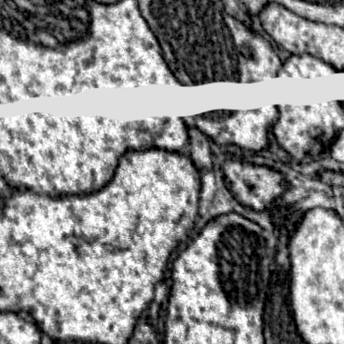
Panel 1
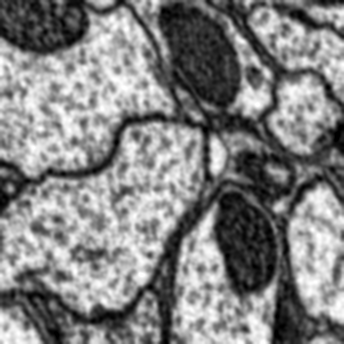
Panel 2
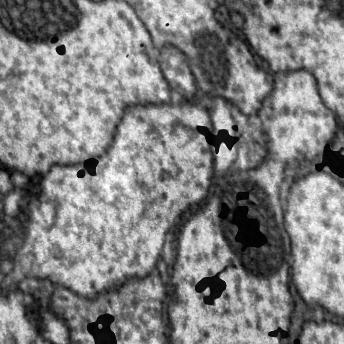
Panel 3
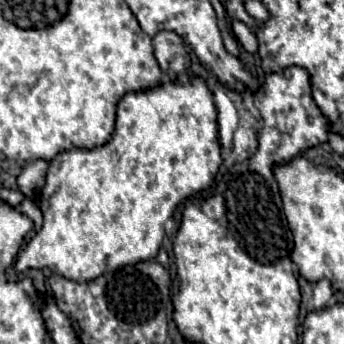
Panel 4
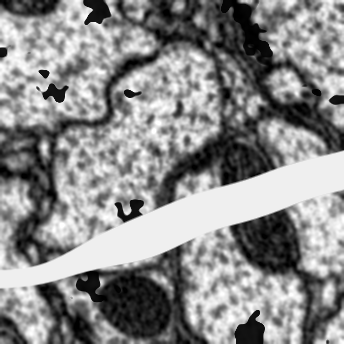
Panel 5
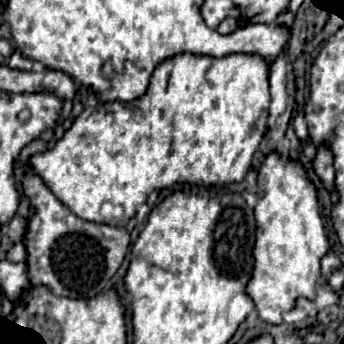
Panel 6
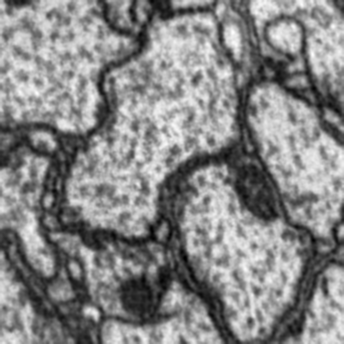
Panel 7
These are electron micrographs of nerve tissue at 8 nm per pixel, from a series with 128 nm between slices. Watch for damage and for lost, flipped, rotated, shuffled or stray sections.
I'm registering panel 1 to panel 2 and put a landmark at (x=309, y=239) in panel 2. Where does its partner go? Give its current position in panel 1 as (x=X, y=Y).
(x=309, y=246)

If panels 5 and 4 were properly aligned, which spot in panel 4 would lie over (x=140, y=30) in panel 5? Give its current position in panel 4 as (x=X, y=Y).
(x=141, y=35)

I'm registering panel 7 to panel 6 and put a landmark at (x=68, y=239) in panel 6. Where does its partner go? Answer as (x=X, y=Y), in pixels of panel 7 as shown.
(x=115, y=282)

